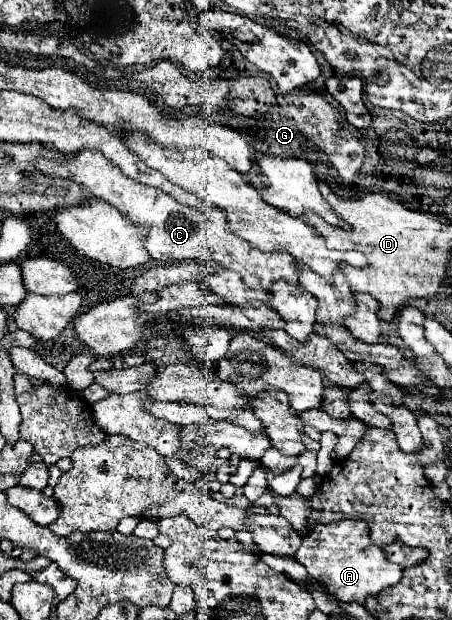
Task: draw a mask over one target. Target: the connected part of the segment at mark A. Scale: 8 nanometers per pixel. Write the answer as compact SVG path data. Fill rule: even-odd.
M338 520L316 526L302 538L296 560L308 570L312 578L324 578L326 588L342 602L364 604L366 596L378 594L380 590L394 586L402 578L402 568L392 564L380 546L372 544L368 524L358 520ZM330 536L338 536L338 550L330 552Z

